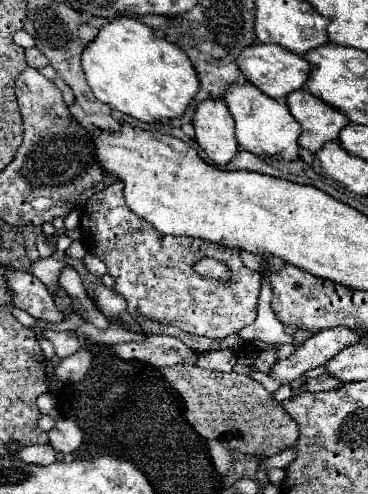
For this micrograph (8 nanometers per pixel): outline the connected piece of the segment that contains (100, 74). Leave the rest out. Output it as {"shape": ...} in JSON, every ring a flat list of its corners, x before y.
{"shape":[[119,17,101,27,97,39,83,51,81,59,87,83,95,97,143,123,159,123,161,119,181,117,199,91,199,77,191,65,191,59,177,45,157,37,153,29,133,17]]}

